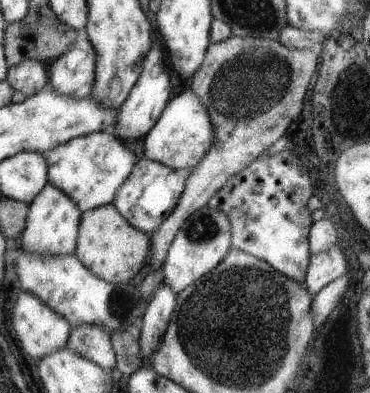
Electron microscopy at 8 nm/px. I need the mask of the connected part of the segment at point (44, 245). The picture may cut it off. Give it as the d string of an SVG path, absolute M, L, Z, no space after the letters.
M46 180L46 184L30 200L27 208L24 228L19 235L22 249L38 256L74 255L80 212L72 200L60 188L52 186L52 182Z

